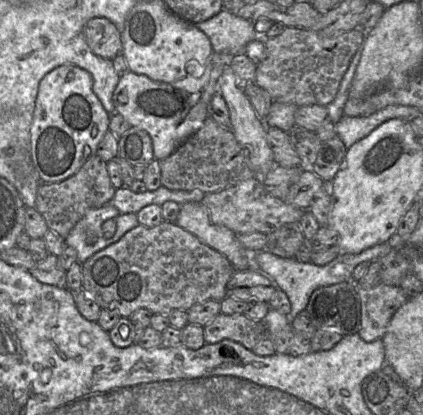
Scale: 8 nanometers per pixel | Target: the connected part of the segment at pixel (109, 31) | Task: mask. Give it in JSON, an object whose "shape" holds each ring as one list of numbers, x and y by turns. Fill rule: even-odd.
{"shape":[[107,18,90,19,83,27,83,36,96,56,112,61,118,54,121,54,121,34]]}

